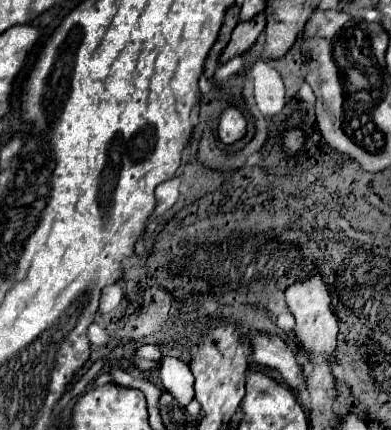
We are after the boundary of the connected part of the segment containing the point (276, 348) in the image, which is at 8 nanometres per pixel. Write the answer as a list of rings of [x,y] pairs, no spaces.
[[[249,335],[249,337],[253,341],[251,359],[259,365],[277,369],[291,389],[301,391],[305,379],[303,379],[303,367],[297,361],[297,353],[289,349],[289,345],[277,335],[263,335],[263,337]]]

